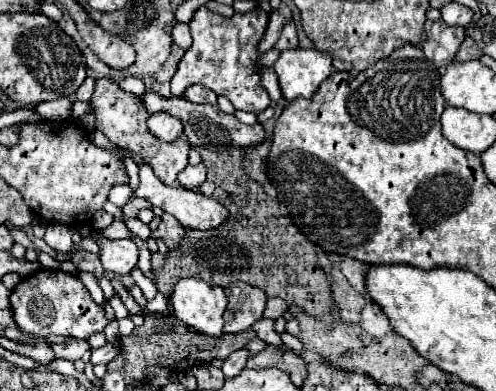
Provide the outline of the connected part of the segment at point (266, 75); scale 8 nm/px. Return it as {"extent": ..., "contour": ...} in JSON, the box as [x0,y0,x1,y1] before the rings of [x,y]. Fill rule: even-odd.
{"extent":[262,69,282,103],"contour":[[[272,69],[262,71],[262,85],[264,85],[264,89],[268,91],[268,95],[270,95],[270,99],[274,103],[282,101],[282,93],[280,93],[280,87],[278,87],[278,77],[276,77],[276,73]]]}

